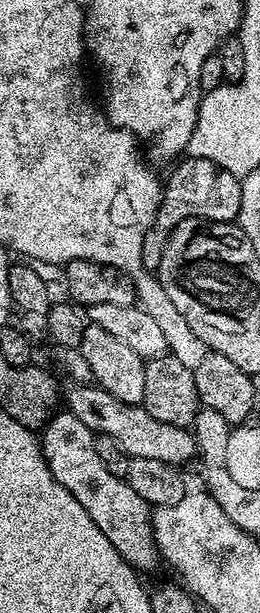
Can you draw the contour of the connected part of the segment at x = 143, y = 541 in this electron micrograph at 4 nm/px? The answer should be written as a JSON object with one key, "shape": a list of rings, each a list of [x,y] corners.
{"shape":[[[66,410],[56,411],[41,429],[43,457],[53,478],[57,478],[57,482],[61,482],[61,486],[65,486],[65,490],[69,490],[69,494],[73,494],[73,498],[77,498],[77,502],[85,506],[85,514],[89,514],[89,518],[97,522],[97,530],[101,530],[101,534],[105,534],[105,538],[113,542],[113,548],[117,550],[117,554],[121,554],[121,558],[140,573],[147,572],[155,563],[158,565],[161,560],[151,525],[152,505],[147,504],[145,498],[141,498],[141,494],[137,494],[137,490],[133,490],[133,486],[129,486],[124,477],[109,474],[109,470],[105,470],[101,458],[97,458],[95,438],[96,433],[91,432],[89,426],[81,422],[81,418],[77,418]]]}

